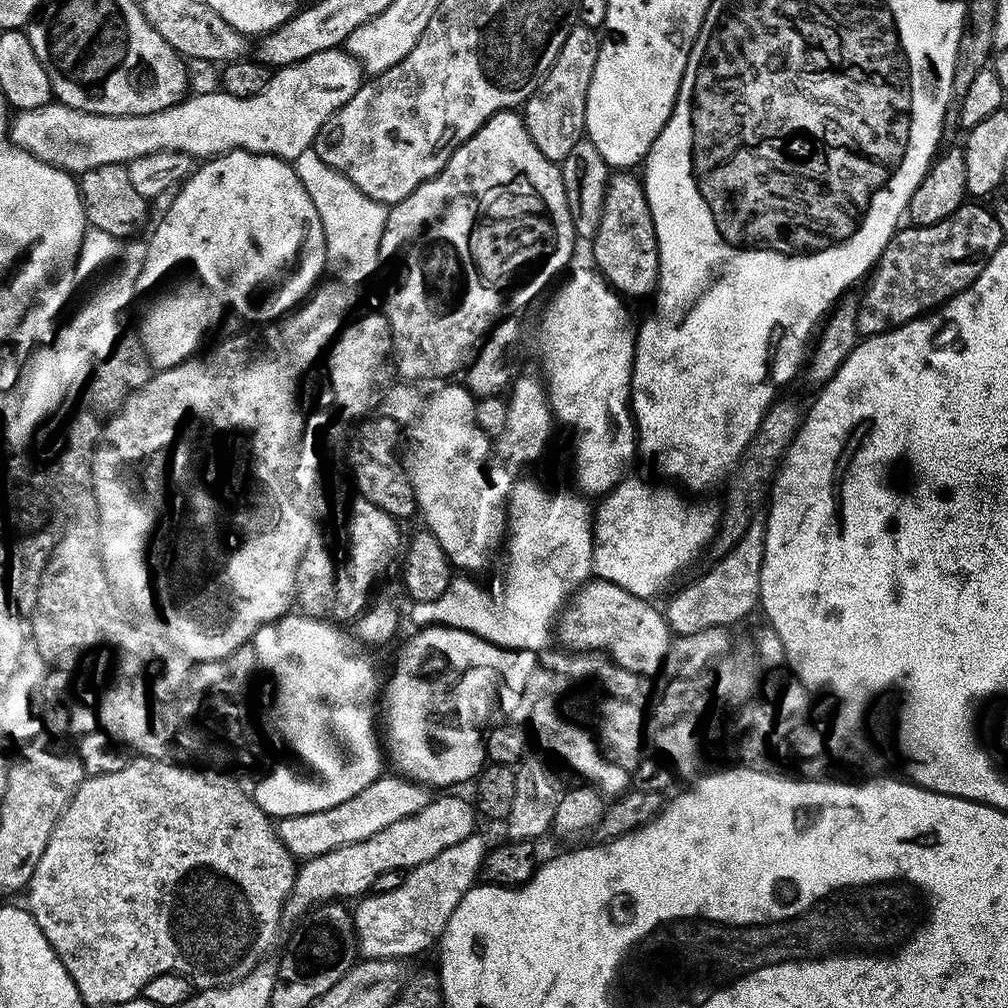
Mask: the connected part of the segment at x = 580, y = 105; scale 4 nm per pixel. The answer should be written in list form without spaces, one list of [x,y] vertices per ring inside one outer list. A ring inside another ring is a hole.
[[[579,22],[573,23],[566,34],[566,42],[562,42],[562,50],[558,50],[558,58],[554,58],[550,70],[541,78],[532,97],[522,105],[524,125],[526,130],[530,130],[530,138],[534,138],[534,146],[538,146],[538,150],[542,150],[542,154],[546,154],[546,158],[555,164],[563,164],[566,154],[570,154],[570,150],[574,150],[585,135],[586,98],[590,78],[594,78],[601,39],[597,29],[587,28]]]

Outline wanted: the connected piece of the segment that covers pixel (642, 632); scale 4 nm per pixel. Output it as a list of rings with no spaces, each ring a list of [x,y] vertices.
[[[594,579],[579,591],[576,609],[569,611],[568,629],[564,636],[580,652],[598,652],[611,657],[616,663],[634,670],[649,678],[656,675],[668,664],[668,655],[674,652],[674,633],[668,625],[668,617],[663,611],[655,608],[651,599],[636,597],[630,590],[623,589],[610,579]]]

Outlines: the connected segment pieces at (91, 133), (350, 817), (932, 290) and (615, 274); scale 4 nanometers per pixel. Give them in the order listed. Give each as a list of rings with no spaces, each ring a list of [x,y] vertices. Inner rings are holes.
[[[331,48],[322,50],[322,54],[310,54],[310,58],[297,64],[275,69],[266,90],[262,90],[262,94],[254,94],[254,98],[234,98],[234,94],[226,94],[223,90],[214,94],[188,94],[179,104],[172,104],[157,112],[121,116],[90,114],[86,110],[74,110],[65,104],[53,102],[34,110],[17,111],[10,120],[10,140],[42,162],[73,174],[94,170],[94,166],[127,165],[134,158],[154,152],[185,152],[193,158],[211,158],[223,152],[261,152],[276,156],[279,160],[294,162],[298,154],[315,145],[322,122],[350,102],[361,83],[360,61],[347,50]]]
[[[398,774],[391,775],[380,775],[377,780],[370,782],[370,786],[366,786],[366,790],[358,790],[354,798],[346,798],[346,802],[338,802],[338,806],[330,806],[330,810],[283,817],[275,825],[276,837],[293,858],[303,862],[354,842],[366,842],[366,838],[374,838],[378,830],[386,830],[390,822],[400,822],[402,818],[410,818],[410,814],[418,814],[418,810],[428,804],[429,789],[414,780],[405,780]]]
[[[965,202],[961,208],[954,210],[954,214],[950,214],[950,218],[942,218],[942,222],[934,222],[930,226],[904,226],[894,233],[867,277],[868,289],[862,292],[858,312],[861,337],[878,336],[926,316],[940,305],[953,300],[958,293],[965,292],[976,281],[986,262],[990,262],[994,250],[998,250],[1006,240],[1002,226],[998,226],[996,221],[995,211],[988,209],[987,212],[980,204],[983,203]]]
[[[620,170],[609,175],[606,198],[602,206],[602,222],[590,241],[591,263],[601,276],[625,298],[648,296],[657,291],[660,283],[660,259],[658,238],[654,230],[654,218],[650,214],[650,202],[644,193],[639,175]]]

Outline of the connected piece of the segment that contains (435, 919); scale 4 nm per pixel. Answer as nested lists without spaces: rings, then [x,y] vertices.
[[[473,834],[411,869],[394,890],[365,895],[354,908],[359,955],[365,960],[400,960],[426,951],[431,944],[433,947],[443,936],[454,906],[477,883],[485,855],[486,843]]]

